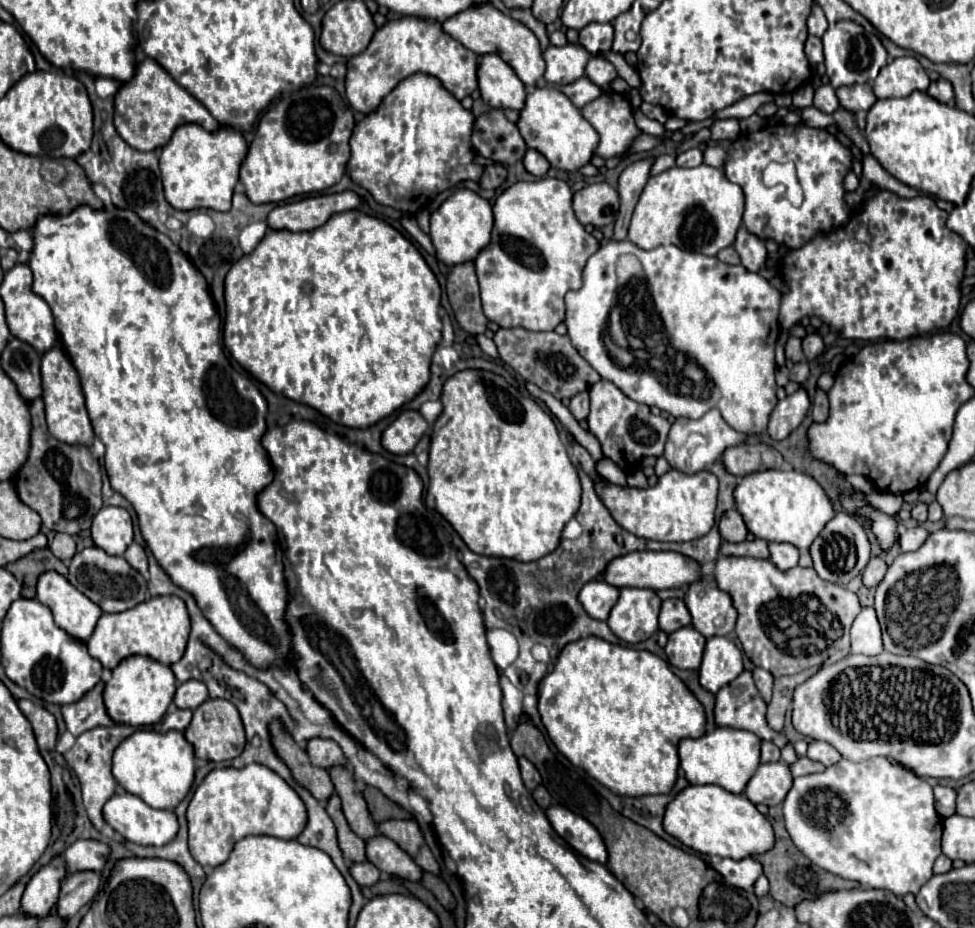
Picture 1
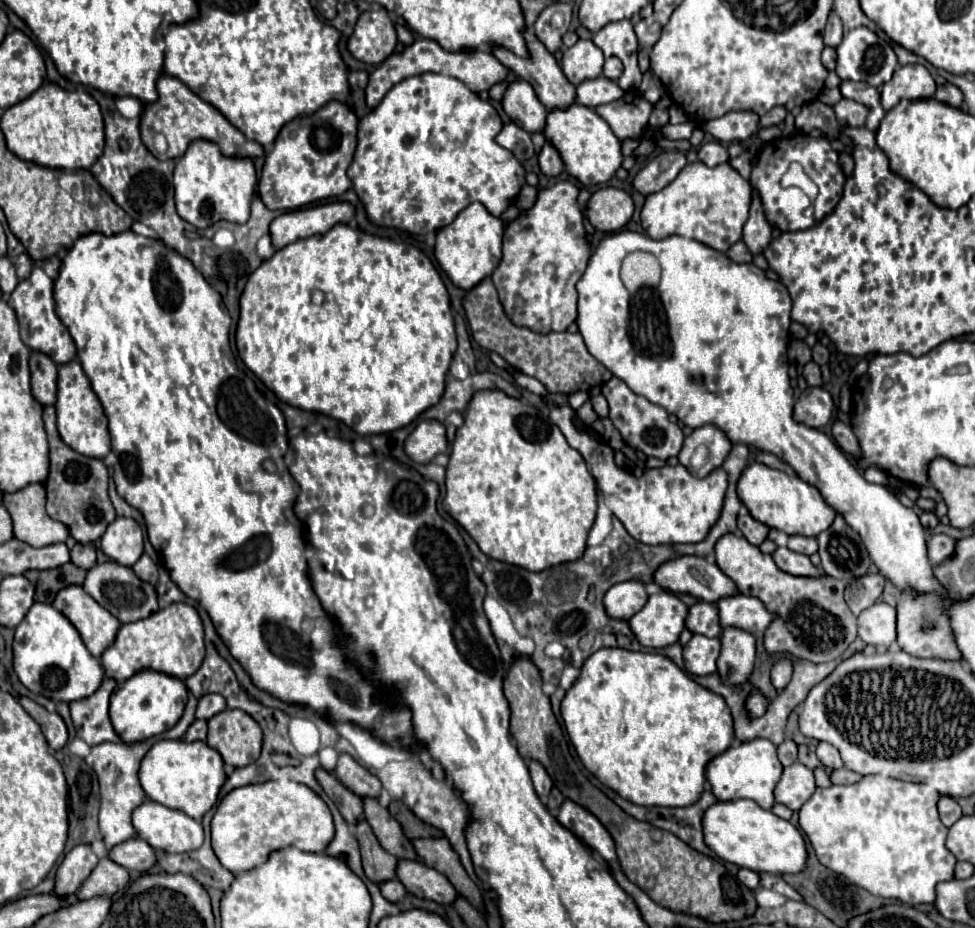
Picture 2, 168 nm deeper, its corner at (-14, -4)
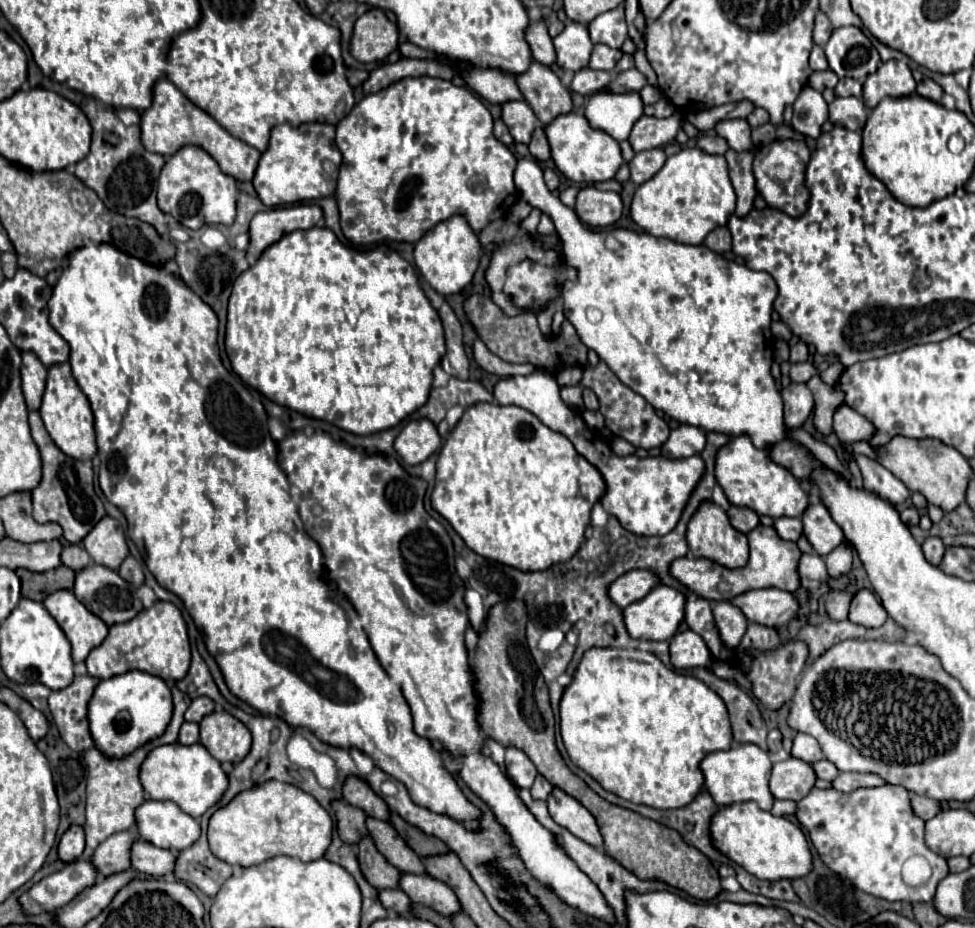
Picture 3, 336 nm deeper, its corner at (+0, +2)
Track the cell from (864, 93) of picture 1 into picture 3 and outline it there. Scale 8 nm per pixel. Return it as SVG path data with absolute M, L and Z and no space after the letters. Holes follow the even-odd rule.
M838 80L836 88L834 88L836 96L856 96L862 98L862 84L858 80Z

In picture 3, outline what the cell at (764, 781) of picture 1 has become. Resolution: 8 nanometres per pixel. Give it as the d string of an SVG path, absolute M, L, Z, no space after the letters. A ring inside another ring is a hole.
M794 756L774 762L770 776L770 792L778 800L800 800L814 786L814 770Z

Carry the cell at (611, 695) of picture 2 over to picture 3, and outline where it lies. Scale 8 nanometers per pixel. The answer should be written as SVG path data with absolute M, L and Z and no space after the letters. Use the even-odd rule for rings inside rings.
M622 648L584 652L570 686L560 698L560 734L570 760L604 790L658 810L680 808L694 800L704 784L700 762L706 754L728 750L732 730L722 698L694 676L666 668L654 654Z

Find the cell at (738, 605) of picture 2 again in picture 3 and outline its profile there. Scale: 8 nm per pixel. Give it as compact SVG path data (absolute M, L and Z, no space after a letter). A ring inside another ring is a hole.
M778 588L750 590L738 594L730 602L742 610L748 622L766 626L786 626L796 616L798 610L794 594Z

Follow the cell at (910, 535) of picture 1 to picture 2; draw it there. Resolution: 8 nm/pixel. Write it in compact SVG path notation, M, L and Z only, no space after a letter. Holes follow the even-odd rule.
M946 534L930 536L930 540L928 540L928 556L930 556L932 566L938 566L938 564L946 562L948 558L952 558L954 544L956 544L956 540L946 536Z

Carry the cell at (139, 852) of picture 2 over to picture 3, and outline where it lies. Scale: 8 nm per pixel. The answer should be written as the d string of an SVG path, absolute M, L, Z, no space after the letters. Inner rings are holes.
M136 840L132 844L132 852L130 852L132 868L142 874L162 878L168 872L172 872L174 860L176 860L174 852L164 850L164 848L156 848L146 840Z

